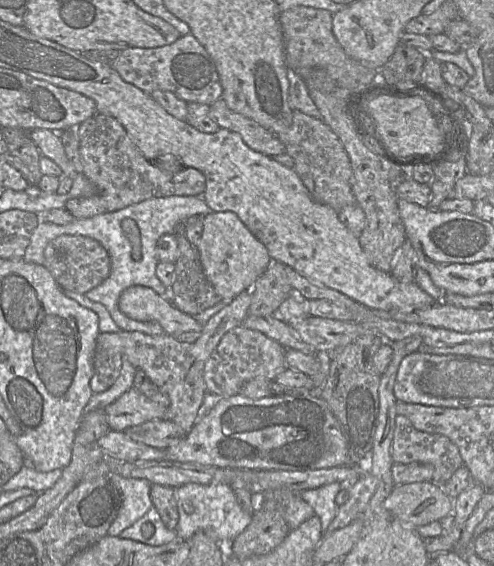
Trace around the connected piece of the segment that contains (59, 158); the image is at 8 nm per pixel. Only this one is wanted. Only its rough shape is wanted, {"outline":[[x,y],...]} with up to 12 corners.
{"outline":[[29,131],[41,156],[59,165],[63,175],[78,173],[66,156],[58,133]]}

